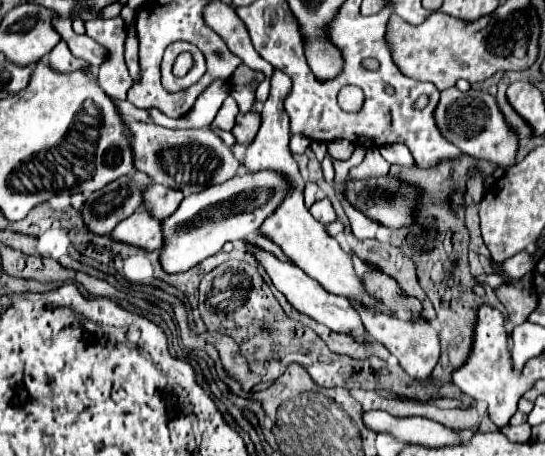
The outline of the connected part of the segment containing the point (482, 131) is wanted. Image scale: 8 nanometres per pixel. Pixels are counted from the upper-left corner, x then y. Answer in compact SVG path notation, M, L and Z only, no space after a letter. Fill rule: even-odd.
M449 87L441 91L441 99L435 107L433 117L435 117L437 129L441 131L441 135L449 143L457 145L465 155L473 159L489 161L491 165L499 169L507 169L509 165L515 163L517 149L519 149L519 135L509 127L509 123L505 121L497 105L497 99L489 95L487 91L469 89L463 93L455 87Z

